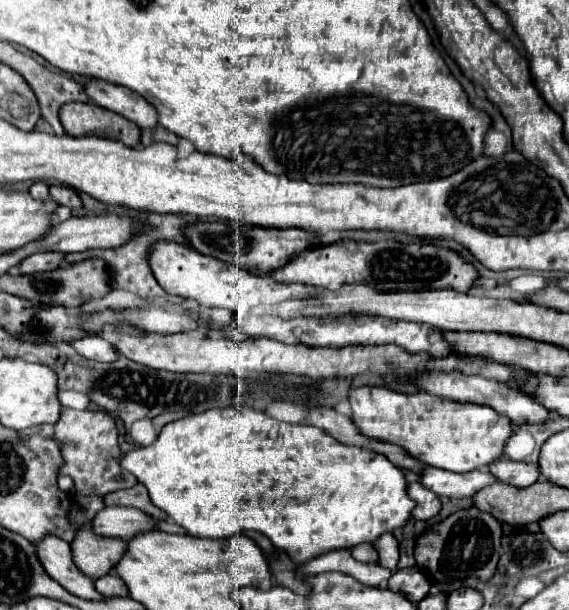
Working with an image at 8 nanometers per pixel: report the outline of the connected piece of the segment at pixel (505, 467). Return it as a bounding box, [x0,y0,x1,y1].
[490,460,542,486]

